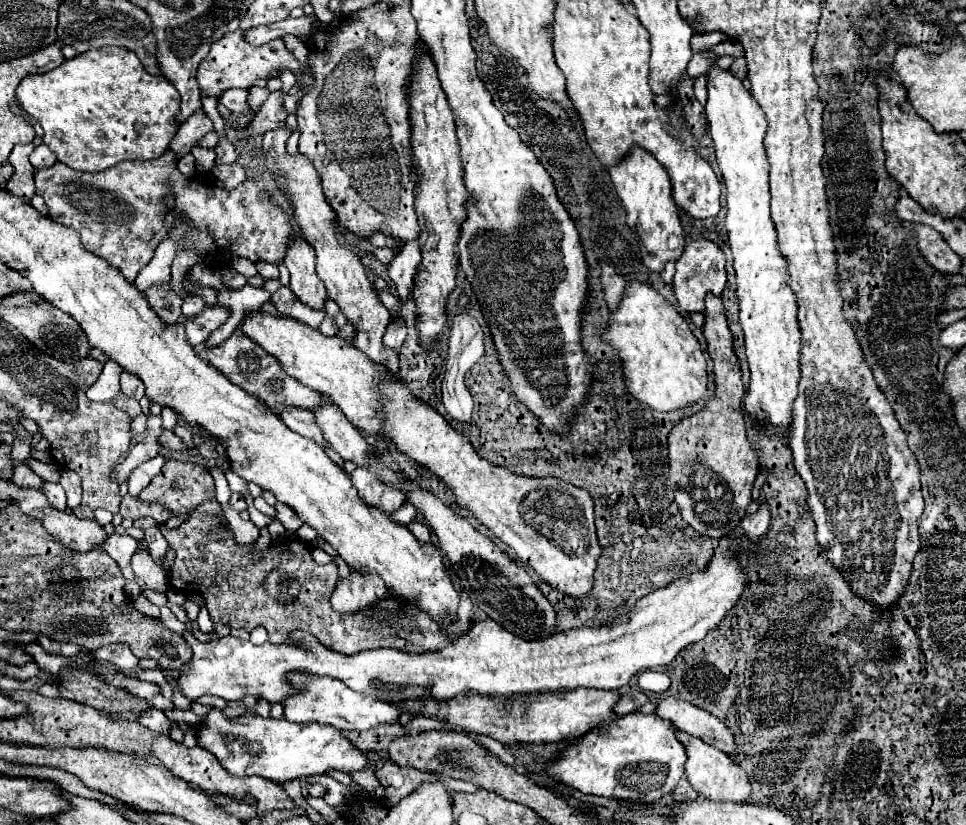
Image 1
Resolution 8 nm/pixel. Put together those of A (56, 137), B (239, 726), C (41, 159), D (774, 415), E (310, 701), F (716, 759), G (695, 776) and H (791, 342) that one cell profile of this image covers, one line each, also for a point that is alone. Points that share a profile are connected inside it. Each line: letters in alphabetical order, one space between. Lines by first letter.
A
B
C
D H
E
F G

